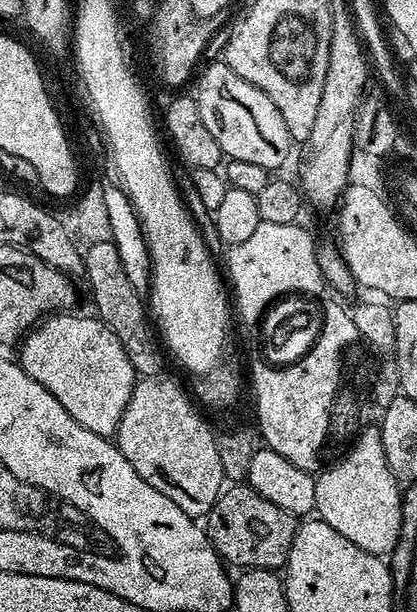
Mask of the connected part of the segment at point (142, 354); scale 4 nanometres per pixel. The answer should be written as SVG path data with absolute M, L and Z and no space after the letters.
M109 238L84 249L82 271L84 280L90 283L90 288L94 291L95 310L93 311L97 319L107 324L112 334L116 334L116 338L120 338L134 371L139 377L162 376L164 372L162 356L158 353L160 344L156 339L155 329L148 319L148 308L144 303L143 293L141 296L137 286L130 281L130 272L122 261L122 252L113 242L114 240Z

